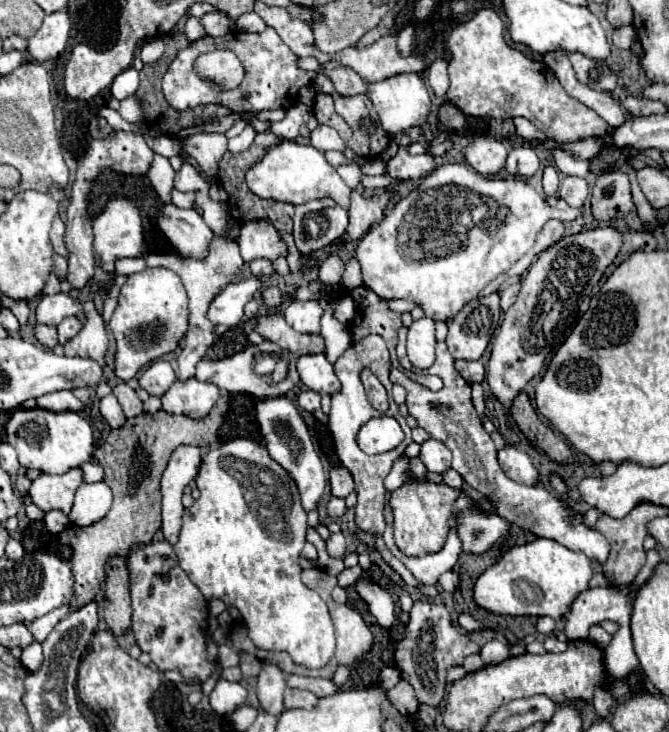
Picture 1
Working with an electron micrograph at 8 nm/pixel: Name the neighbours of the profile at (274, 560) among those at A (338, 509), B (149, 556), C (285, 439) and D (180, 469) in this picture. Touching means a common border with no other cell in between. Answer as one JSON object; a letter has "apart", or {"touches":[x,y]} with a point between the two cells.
{"A":"apart","B":{"touches":[188,575]},"C":{"touches":[287,474]},"D":{"touches":[180,527]}}

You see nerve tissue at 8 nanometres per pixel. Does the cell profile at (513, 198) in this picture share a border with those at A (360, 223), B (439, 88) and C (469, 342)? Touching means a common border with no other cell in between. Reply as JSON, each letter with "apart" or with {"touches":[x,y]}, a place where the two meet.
{"A":{"touches":[376,222]},"B":"apart","C":{"touches":[461,309]}}

